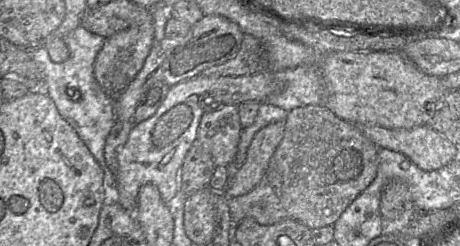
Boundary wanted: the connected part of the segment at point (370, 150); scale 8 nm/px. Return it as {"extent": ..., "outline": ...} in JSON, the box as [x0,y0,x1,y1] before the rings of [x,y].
{"extent":[228,105,378,230],"outline":[[[324,105],[288,111],[284,134],[265,173],[250,192],[228,197],[233,225],[252,217],[261,225],[294,219],[311,230],[333,226],[354,199],[375,179],[378,147],[352,123],[338,118]]]}

